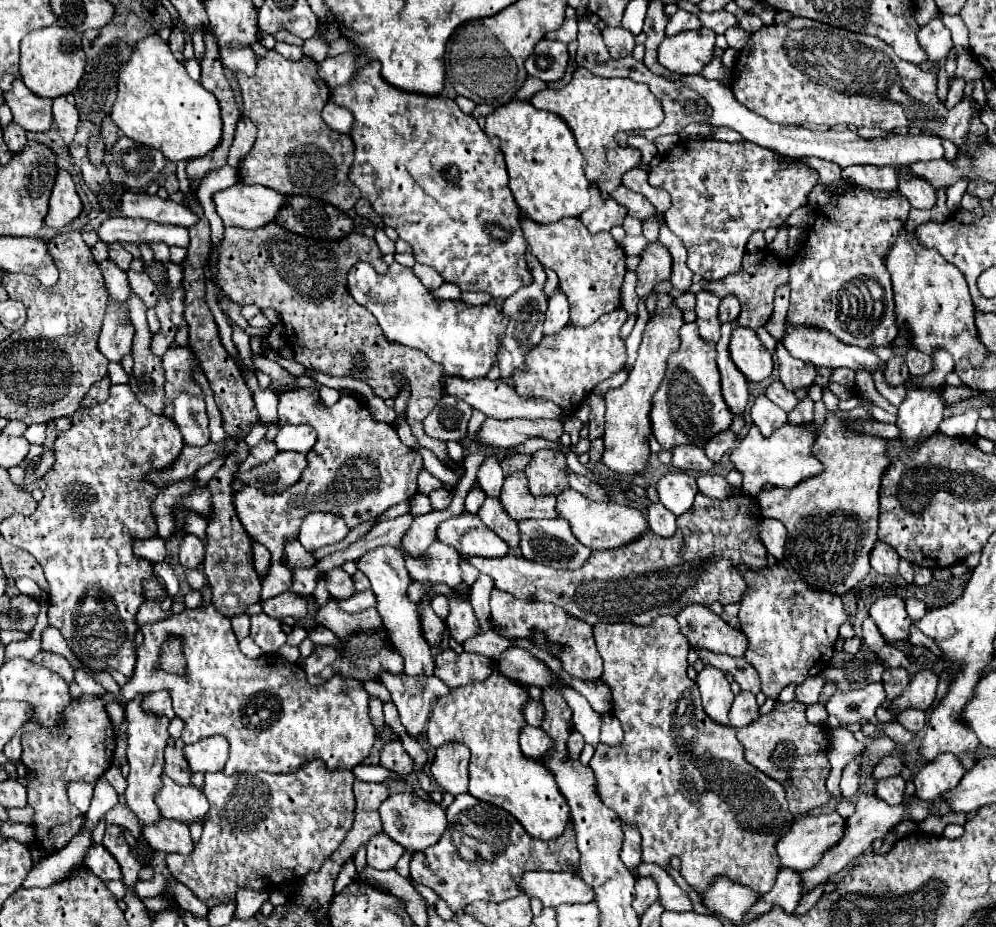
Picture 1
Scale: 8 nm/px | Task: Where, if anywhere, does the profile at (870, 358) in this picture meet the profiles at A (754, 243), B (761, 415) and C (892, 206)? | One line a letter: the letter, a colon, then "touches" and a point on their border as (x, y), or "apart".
A: apart
B: apart
C: touches (830, 334)

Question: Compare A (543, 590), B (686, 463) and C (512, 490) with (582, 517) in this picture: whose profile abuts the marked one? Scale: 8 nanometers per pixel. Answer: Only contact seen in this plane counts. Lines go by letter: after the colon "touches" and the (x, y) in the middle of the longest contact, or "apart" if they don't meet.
A: touches (624, 545)
B: apart
C: touches (556, 506)

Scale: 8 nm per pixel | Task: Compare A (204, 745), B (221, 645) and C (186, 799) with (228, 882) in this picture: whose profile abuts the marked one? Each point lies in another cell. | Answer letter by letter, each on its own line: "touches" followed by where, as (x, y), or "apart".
A: touches (213, 772)
B: touches (309, 762)
C: touches (208, 804)

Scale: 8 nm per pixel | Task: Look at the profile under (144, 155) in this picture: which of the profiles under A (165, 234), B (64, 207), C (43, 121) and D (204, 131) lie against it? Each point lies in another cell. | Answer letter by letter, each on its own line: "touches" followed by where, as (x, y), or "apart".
A: apart
B: apart
C: apart
D: touches (146, 146)

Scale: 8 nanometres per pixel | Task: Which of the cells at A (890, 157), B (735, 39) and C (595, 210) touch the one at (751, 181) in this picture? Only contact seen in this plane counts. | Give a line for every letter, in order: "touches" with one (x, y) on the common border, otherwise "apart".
A: touches (769, 149)
B: apart
C: apart

